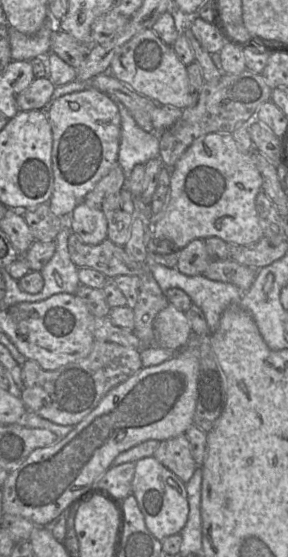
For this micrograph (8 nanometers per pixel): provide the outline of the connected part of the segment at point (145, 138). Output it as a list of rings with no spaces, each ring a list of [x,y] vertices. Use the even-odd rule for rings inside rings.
[[[117,103],[121,117],[121,141],[117,163],[126,178],[137,164],[159,157],[159,136],[140,128],[122,103]]]

